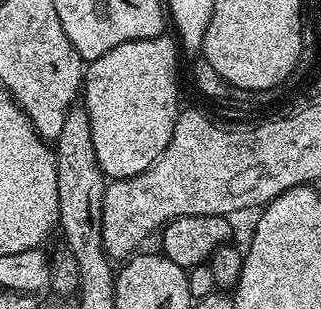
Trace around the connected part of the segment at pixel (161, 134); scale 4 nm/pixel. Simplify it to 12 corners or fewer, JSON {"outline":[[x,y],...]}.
{"outline":[[160,36],[89,63],[97,164],[132,178],[165,152],[180,47]]}

